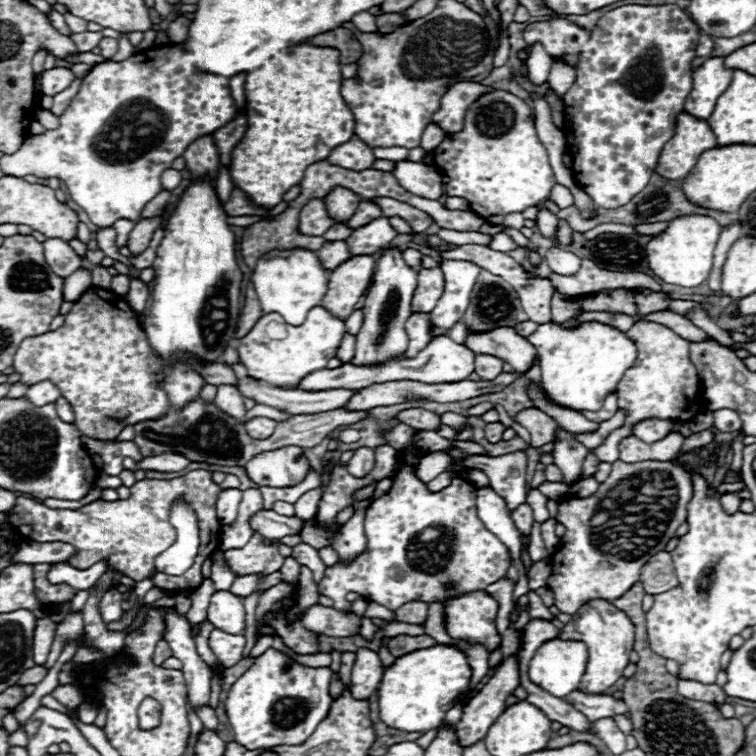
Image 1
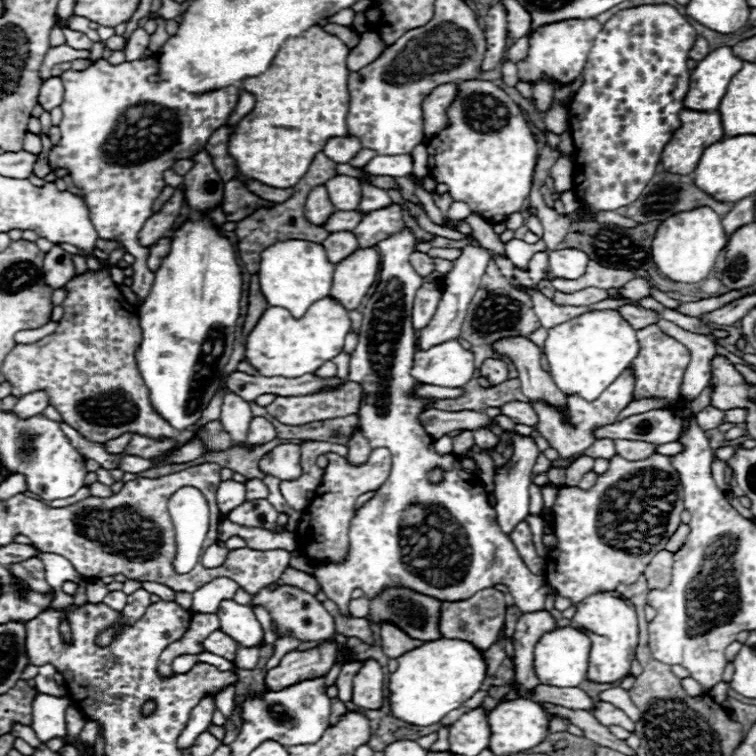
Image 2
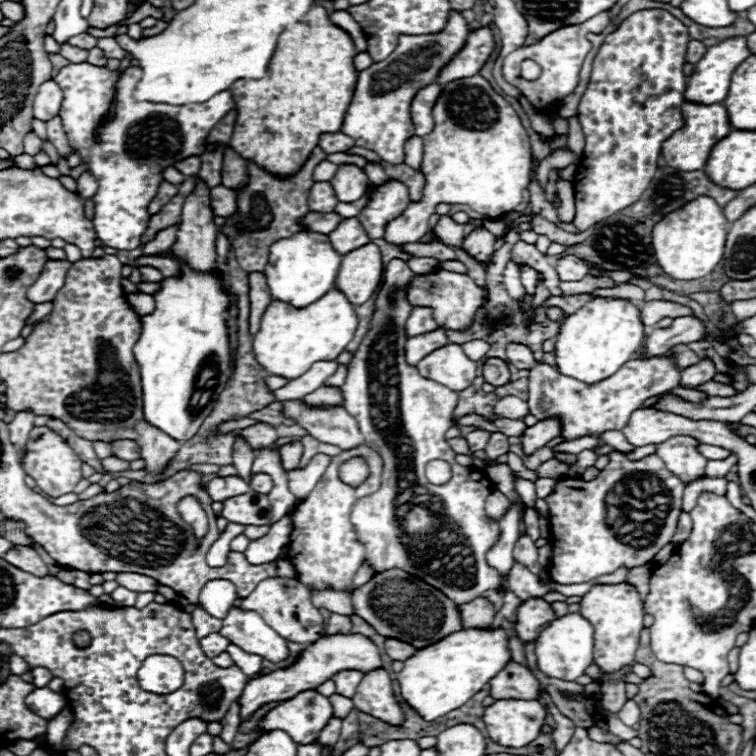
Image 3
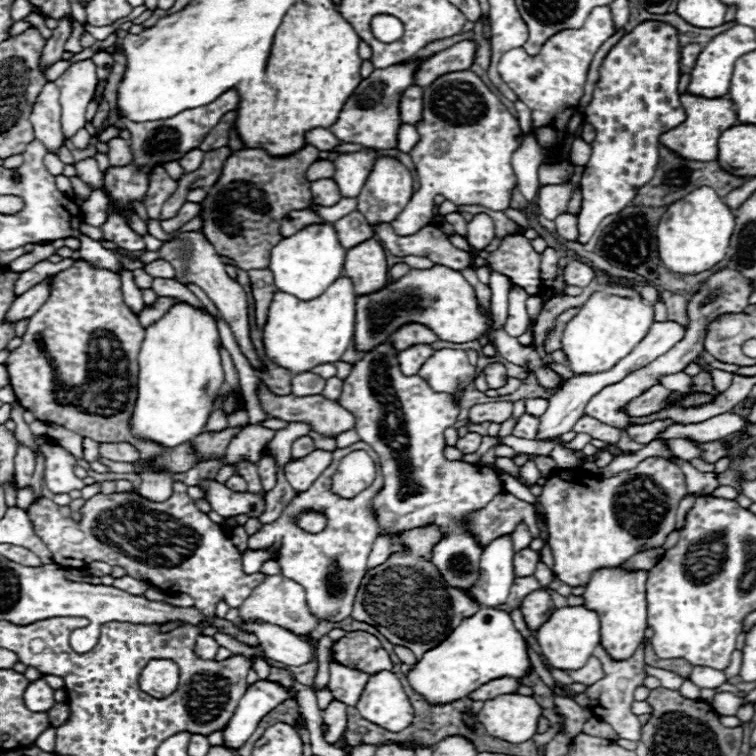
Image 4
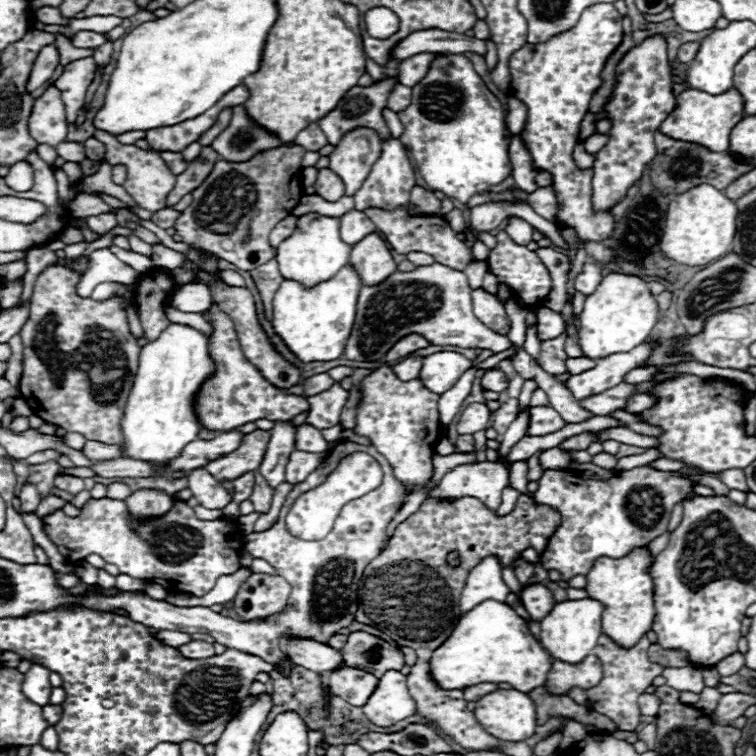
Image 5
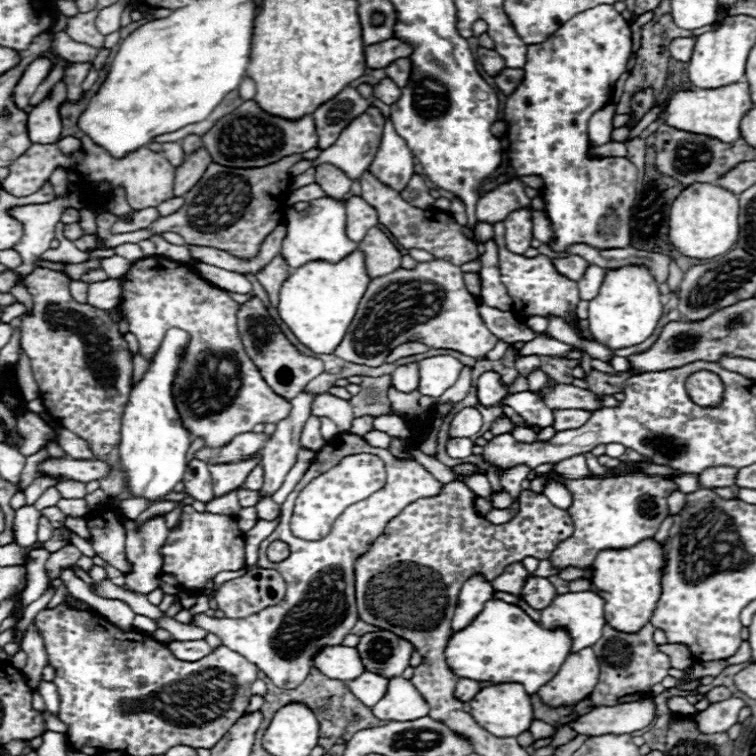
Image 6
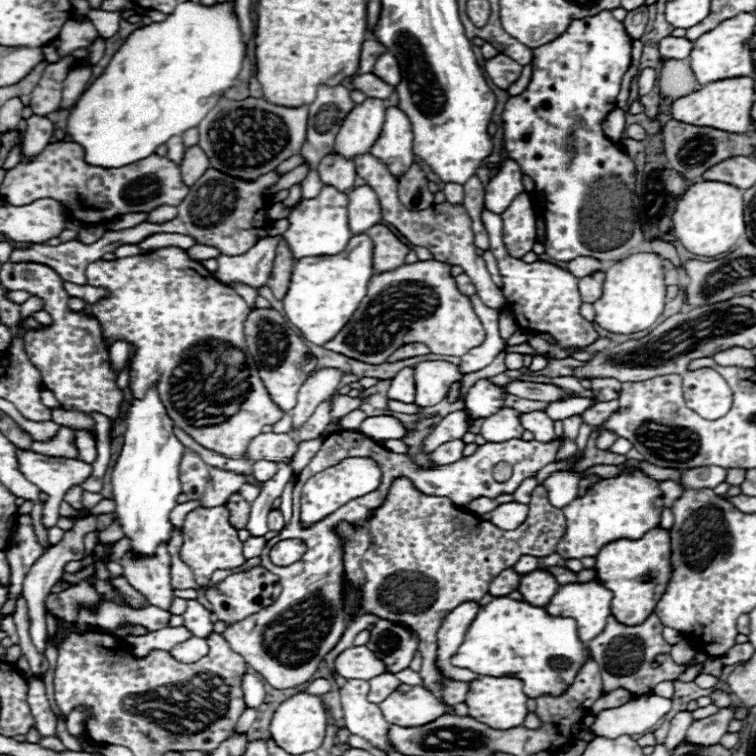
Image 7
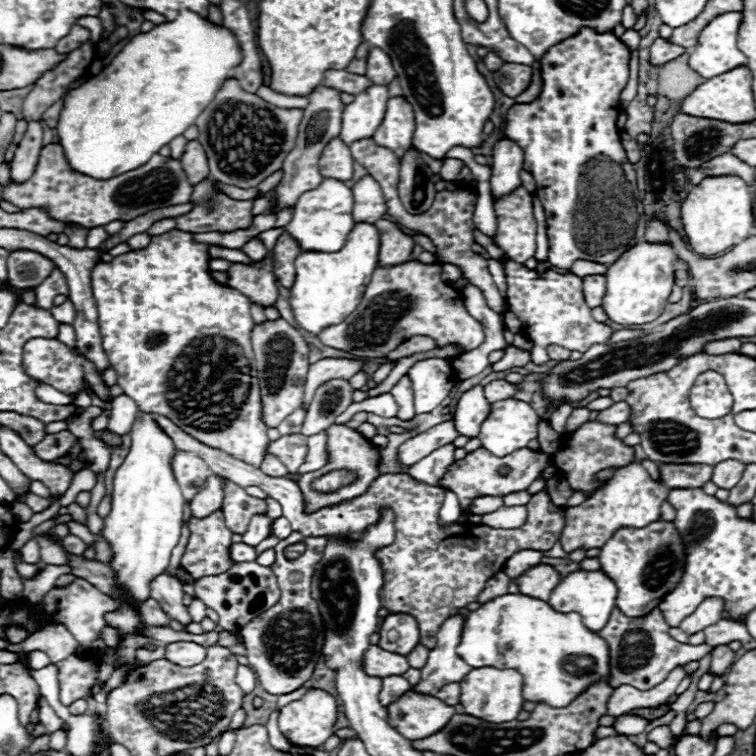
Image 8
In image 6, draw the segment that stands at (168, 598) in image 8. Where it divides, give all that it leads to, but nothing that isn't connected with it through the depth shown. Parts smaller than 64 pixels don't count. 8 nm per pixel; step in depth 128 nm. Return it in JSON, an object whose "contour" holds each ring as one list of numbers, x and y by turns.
{"contour":[[164,516,152,518,140,532,136,532,134,522,126,522,126,558,132,570,124,576,126,586,140,594,150,594,160,588,162,576,162,554,160,548,166,544,168,528]]}

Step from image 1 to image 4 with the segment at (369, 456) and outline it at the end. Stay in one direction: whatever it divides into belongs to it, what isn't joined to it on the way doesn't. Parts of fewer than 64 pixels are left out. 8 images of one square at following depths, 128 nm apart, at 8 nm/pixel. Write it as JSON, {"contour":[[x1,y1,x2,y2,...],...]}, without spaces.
{"contour":[[264,382,258,386,258,398,262,410,270,418,286,422,310,422,312,430,324,436,338,436,340,432,354,428,354,418,336,402,328,402,320,394,314,396,276,396]]}

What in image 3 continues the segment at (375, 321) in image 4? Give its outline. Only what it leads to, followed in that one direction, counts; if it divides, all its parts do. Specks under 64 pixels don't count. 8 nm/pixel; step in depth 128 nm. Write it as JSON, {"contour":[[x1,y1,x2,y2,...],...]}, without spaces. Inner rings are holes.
{"contour":[[436,270,432,274,416,274,408,286,408,302,412,306,432,308,436,324,444,330,468,330,482,302,482,286,478,286,470,276,456,274,448,270],[508,344,506,362,514,362,516,368,530,370,530,412,542,420,548,416,558,416,562,420,562,438,574,440,580,436,590,436,606,430,622,430,630,420,632,412,640,410,644,400,658,396,666,390,678,388,680,370,674,364,672,356,660,356,650,360,630,360,616,374,598,384,584,384,576,378,568,378,560,374,556,368,548,364,540,364,534,360,534,354,524,344]]}

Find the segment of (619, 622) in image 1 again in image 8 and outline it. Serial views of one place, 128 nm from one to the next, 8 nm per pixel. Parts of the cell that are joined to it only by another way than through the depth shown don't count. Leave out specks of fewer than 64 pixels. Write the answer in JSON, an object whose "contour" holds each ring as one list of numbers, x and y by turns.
{"contour":[[656,520,644,528,620,528,600,548,600,568,618,586,616,606,628,616,644,616,656,608,664,596,682,580,686,548,674,522]]}

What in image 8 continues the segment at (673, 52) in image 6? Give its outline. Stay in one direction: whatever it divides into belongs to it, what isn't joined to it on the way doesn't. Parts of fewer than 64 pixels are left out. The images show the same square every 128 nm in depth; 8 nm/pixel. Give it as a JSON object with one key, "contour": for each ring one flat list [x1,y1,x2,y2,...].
{"contour":[[658,38,652,46,650,46,650,62,654,66,662,66,678,56,684,54,684,48,682,46,668,46,668,42,664,42,662,38]]}

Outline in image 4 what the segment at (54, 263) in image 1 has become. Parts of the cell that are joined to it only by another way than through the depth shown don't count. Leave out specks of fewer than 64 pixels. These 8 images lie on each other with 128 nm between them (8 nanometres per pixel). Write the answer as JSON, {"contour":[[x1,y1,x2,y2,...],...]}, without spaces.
{"contour":[[46,278,46,280,40,282,38,286,30,288,30,290,24,292,22,296,18,296,18,298,12,302,10,310,6,312,6,318,4,318,4,320,16,324,16,322,20,322,20,320,24,320,24,318,34,316,34,314,38,312,38,308,46,302,48,294,50,294,50,278]]}

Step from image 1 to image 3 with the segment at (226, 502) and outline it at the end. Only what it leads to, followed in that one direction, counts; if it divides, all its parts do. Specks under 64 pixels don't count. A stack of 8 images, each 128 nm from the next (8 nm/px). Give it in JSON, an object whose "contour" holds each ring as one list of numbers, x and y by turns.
{"contour":[[228,476,228,478,214,478,210,482,204,484,208,496,212,500,218,500,222,502,224,498,230,498,230,496,236,496,236,494,246,494,250,490,248,482,240,480,238,476]]}

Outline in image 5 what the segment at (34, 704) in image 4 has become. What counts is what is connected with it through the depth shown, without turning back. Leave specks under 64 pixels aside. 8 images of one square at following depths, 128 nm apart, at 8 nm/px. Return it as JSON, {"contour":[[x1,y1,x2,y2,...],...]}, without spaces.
{"contour":[[32,662,30,670,24,674,22,690,24,690,24,694,28,694,28,698,30,698,32,702,36,702,38,706,46,706,48,700,50,700,50,690,52,690,52,686,50,686,50,682,48,682,48,676,50,676,50,672,48,672,44,666,36,664,36,662]]}

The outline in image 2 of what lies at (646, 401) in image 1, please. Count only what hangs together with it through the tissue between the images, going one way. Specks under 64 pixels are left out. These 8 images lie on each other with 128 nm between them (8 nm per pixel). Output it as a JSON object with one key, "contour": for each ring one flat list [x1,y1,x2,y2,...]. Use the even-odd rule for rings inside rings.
{"contour":[[656,324,646,326,636,332,640,338,640,354,632,360,632,368,636,374,636,398,666,398,674,404,682,400,680,396,680,386,682,386,682,376,690,364,690,352,684,344,678,340,666,336],[600,438,600,440,596,440,588,450,584,451,584,455,586,456,606,458,606,460,610,460,614,454,616,454,616,450,614,450,614,440,610,440,610,438]]}

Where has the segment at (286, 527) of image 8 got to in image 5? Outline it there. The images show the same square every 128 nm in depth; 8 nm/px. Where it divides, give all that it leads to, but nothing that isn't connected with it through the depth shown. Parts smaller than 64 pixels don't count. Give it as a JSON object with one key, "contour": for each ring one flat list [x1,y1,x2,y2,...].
{"contour":[[256,472,256,486,254,486,254,492,252,492,252,496,250,496,250,500,252,500,252,504,254,504,254,510,260,512,260,514,268,512,268,508,272,506,272,494,274,494,274,490,272,490,272,488,264,482,264,478]]}

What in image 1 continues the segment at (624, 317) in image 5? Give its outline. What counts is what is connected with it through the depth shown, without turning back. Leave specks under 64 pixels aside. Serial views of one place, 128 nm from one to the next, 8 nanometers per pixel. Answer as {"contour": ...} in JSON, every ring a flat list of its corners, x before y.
{"contour":[[584,322,574,328,562,328,558,324,540,324,538,330,528,336,540,354,542,386,546,394,560,406,574,410,598,410,608,394,622,380,624,372,638,356,636,344,626,332,602,324]]}

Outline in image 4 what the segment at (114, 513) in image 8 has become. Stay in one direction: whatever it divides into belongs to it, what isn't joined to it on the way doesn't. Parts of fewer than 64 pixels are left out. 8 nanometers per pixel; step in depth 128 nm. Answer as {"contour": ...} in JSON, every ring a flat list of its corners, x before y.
{"contour":[[176,304,156,324,146,328,146,338,138,354,138,398,130,418,130,430,140,440,152,440,166,448,180,446,202,434,208,416,214,410,216,394,224,386,224,370,218,354,220,336,210,314,194,310,188,304]]}

